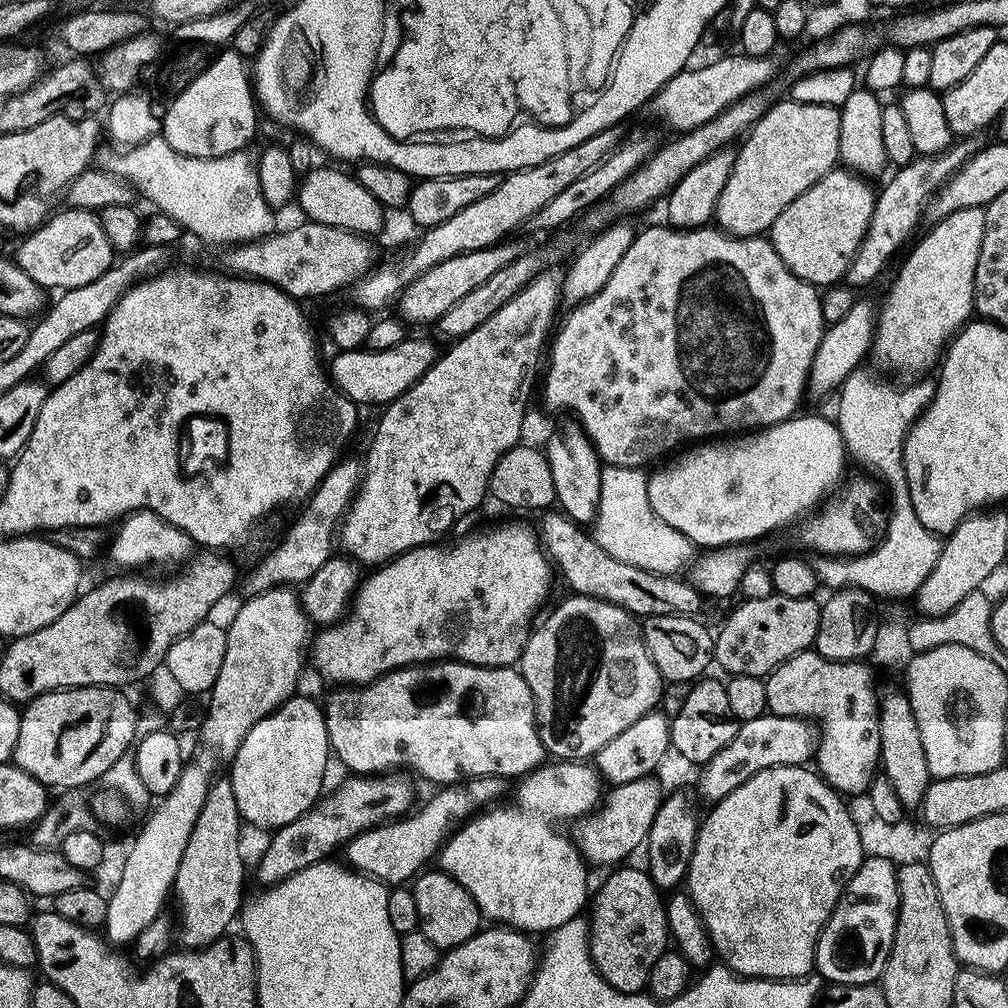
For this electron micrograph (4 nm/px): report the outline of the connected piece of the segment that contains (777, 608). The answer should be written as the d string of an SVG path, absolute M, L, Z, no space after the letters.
M775 594L756 596L740 604L715 633L715 663L728 671L729 677L750 675L767 677L779 664L794 654L809 651L815 645L820 621L820 604L811 596L786 598Z

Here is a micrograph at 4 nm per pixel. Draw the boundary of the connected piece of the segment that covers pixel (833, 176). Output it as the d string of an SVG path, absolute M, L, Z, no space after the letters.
M848 170L827 172L822 179L814 182L814 186L798 194L798 198L794 198L794 202L790 202L790 206L786 206L782 214L778 214L770 229L770 239L778 258L786 262L786 266L798 279L817 286L832 286L847 277L848 267L864 241L876 206L877 193L871 192L863 183L867 184L859 175Z

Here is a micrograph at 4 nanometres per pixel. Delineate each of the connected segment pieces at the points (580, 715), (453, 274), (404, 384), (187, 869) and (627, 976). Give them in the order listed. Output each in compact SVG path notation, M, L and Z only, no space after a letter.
M575 594L569 595L569 597L569 600L562 601L549 614L548 621L541 628L539 625L529 635L524 653L518 661L518 671L524 676L526 686L530 686L532 697L536 703L536 729L540 731L545 753L560 762L584 762L595 757L596 752L602 750L602 746L606 746L606 742L610 742L610 738L618 738L618 734L622 734L622 730L634 726L634 722L638 722L638 718L642 718L647 712L653 711L661 703L662 679L647 652L637 617L633 616L631 612L627 612L625 608L619 608L617 604L611 604L605 600L595 600L589 596L577 596Z
M501 242L492 245L491 248L473 252L461 252L459 256L452 256L446 262L434 266L417 276L415 280L411 280L398 297L399 319L409 325L411 325L410 323L435 325L436 320L442 318L442 314L446 314L446 310L450 310L450 306L454 306L454 302L458 302L466 294L470 294L470 290L482 286L482 282L486 282L486 278L498 274L498 270L502 270L504 266L510 266L522 255L522 248L508 243L512 242Z
M405 337L405 339L392 346L389 350L370 351L367 348L356 350L339 351L336 358L328 364L328 376L337 389L352 403L363 406L363 404L380 404L386 406L396 400L410 389L424 376L426 370L432 368L438 359L438 351L435 346L426 338Z
M231 779L213 780L198 814L198 822L194 822L194 830L186 842L174 885L174 898L180 906L176 938L183 949L195 950L212 945L230 930L228 928L235 916L237 919L241 913L244 856L240 853L240 828L242 821Z
M628 866L609 871L612 873L605 878L604 885L597 892L595 889L590 904L592 922L588 945L594 966L610 986L626 994L643 993L648 986L650 970L654 970L654 962L658 962L658 958L670 948L664 909L666 900L643 867L624 867Z

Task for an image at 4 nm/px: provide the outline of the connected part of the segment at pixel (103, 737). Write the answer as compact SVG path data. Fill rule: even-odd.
M116 686L61 688L59 692L47 692L29 700L20 712L18 742L12 751L11 763L49 790L75 790L96 784L138 740L138 717L131 702L120 692L123 691Z

